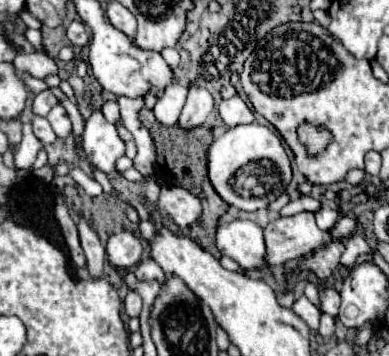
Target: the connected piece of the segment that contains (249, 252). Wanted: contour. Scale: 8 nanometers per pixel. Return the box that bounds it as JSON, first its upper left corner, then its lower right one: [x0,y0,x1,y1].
[215,220,265,270]

